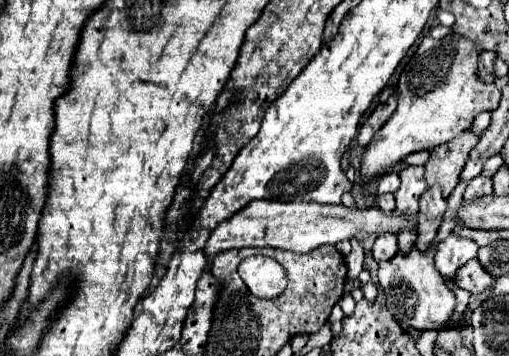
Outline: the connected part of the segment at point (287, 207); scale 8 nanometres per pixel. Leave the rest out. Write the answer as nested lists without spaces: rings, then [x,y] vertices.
[[[251,201],[247,207],[237,211],[233,217],[221,221],[209,235],[203,251],[205,255],[217,255],[229,249],[241,247],[283,247],[295,253],[309,253],[321,245],[335,245],[345,239],[353,239],[355,233],[365,231],[367,235],[399,235],[407,227],[407,217],[397,217],[395,213],[383,213],[379,207],[345,207],[345,205],[321,205],[307,201]]]

